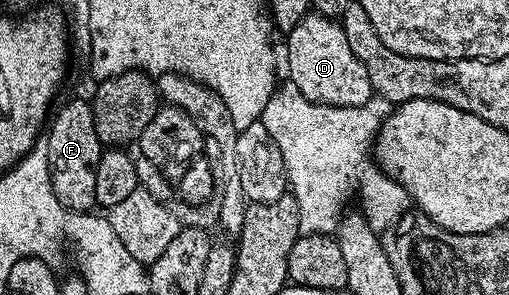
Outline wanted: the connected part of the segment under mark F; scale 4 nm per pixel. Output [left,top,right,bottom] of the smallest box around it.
[45,99,105,214]

